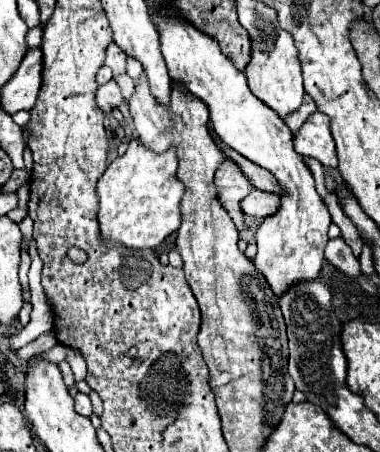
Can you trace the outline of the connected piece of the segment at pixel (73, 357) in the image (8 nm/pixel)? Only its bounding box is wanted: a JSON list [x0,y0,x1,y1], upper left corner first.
[66,349,86,381]

